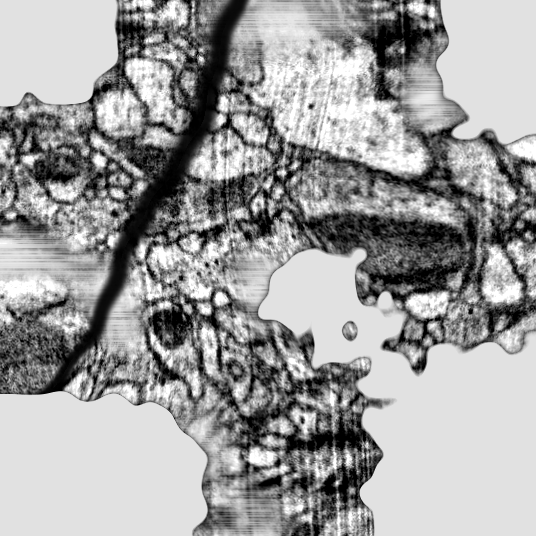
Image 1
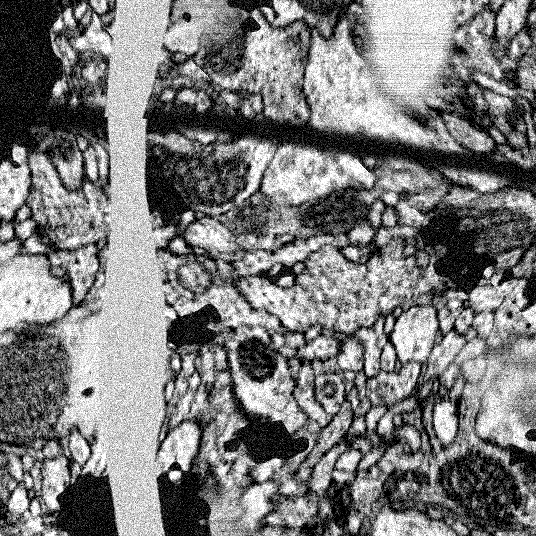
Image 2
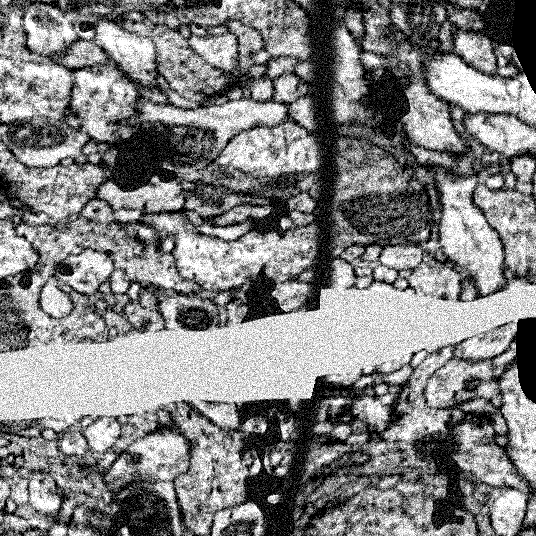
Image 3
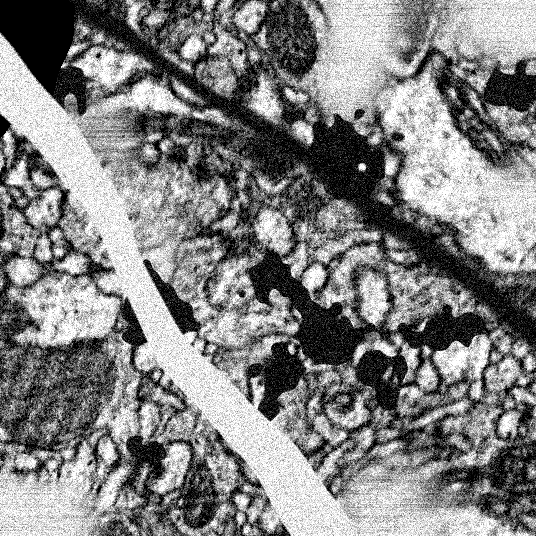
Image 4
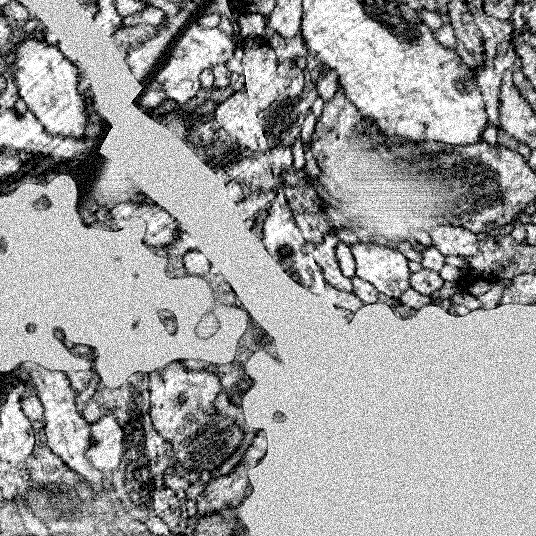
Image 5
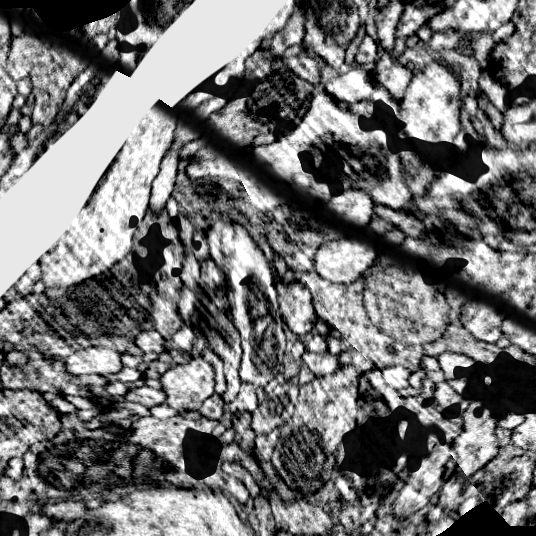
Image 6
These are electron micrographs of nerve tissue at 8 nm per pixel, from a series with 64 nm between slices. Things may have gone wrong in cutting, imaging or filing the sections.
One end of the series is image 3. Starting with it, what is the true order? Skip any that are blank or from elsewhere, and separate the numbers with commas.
3, 1, 2, 4, 5, 6

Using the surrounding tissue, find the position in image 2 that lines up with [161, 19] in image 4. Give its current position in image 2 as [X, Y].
[76, 43]

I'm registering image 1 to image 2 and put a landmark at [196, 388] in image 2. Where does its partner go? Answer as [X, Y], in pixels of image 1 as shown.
[122, 360]

